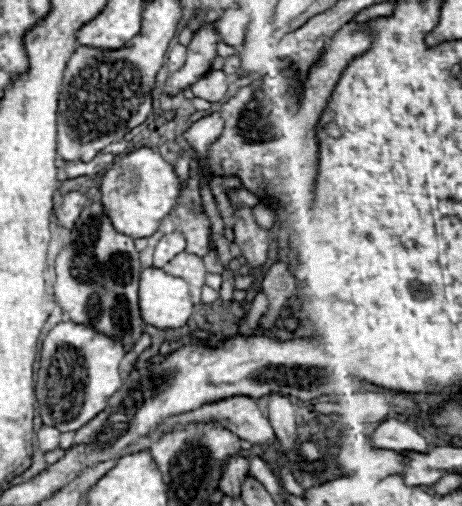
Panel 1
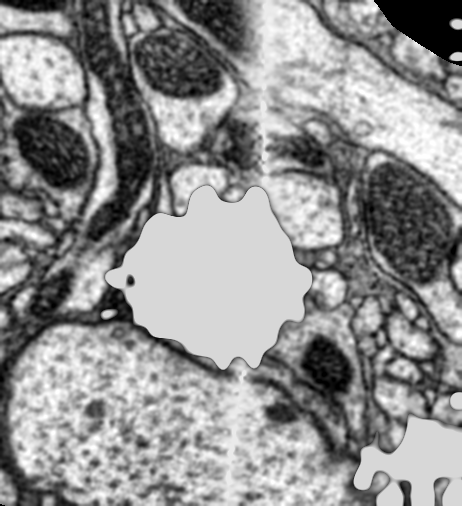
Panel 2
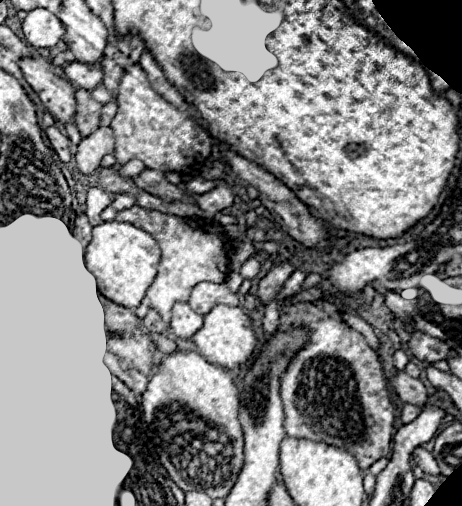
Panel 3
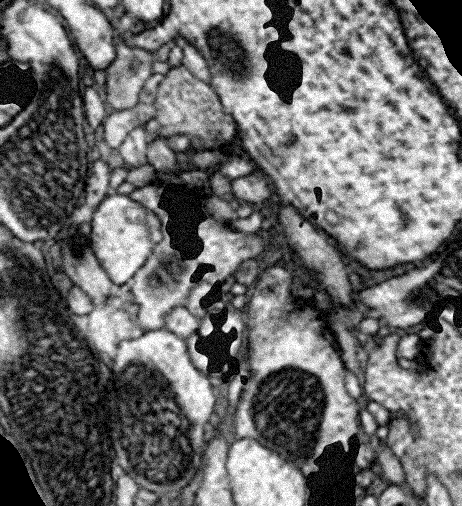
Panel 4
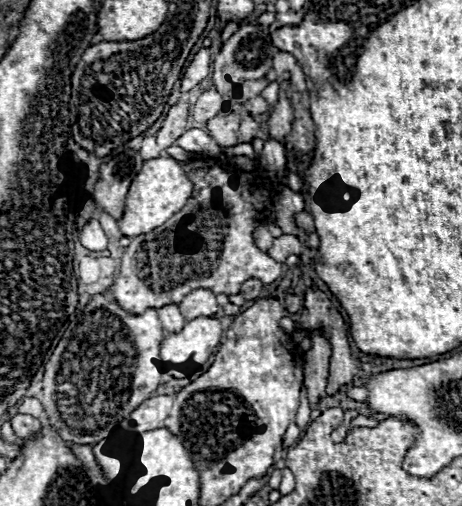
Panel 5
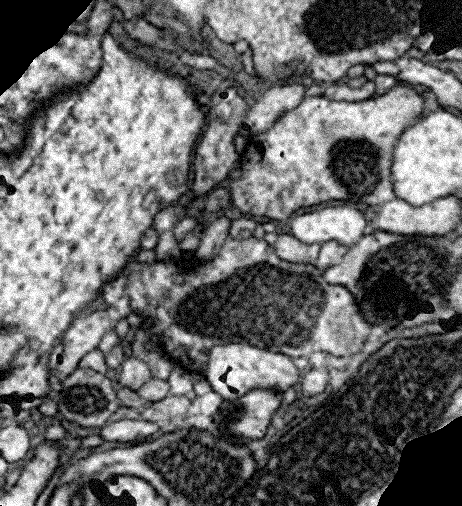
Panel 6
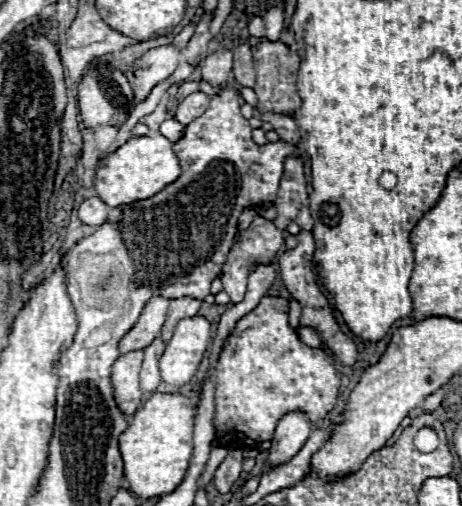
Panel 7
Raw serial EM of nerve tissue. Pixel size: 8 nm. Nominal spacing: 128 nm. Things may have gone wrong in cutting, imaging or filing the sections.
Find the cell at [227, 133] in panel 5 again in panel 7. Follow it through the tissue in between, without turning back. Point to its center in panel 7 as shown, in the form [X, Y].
[216, 69]

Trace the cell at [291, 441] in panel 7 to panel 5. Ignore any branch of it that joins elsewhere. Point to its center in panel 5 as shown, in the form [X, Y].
[317, 362]

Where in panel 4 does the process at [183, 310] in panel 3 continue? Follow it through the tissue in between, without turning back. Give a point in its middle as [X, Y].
[180, 321]

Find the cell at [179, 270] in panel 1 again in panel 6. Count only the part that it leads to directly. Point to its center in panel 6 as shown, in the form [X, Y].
[288, 248]

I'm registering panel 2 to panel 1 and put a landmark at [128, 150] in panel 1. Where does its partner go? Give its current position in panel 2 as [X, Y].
[352, 216]

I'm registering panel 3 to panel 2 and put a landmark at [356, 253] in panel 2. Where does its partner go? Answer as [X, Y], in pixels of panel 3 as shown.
[85, 207]

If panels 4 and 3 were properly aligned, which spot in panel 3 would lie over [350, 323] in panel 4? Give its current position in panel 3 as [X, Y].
[364, 291]

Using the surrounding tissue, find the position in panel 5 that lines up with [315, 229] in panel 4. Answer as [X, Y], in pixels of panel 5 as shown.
[328, 287]

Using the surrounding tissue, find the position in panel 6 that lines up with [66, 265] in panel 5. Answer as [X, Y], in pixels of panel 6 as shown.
[356, 379]

